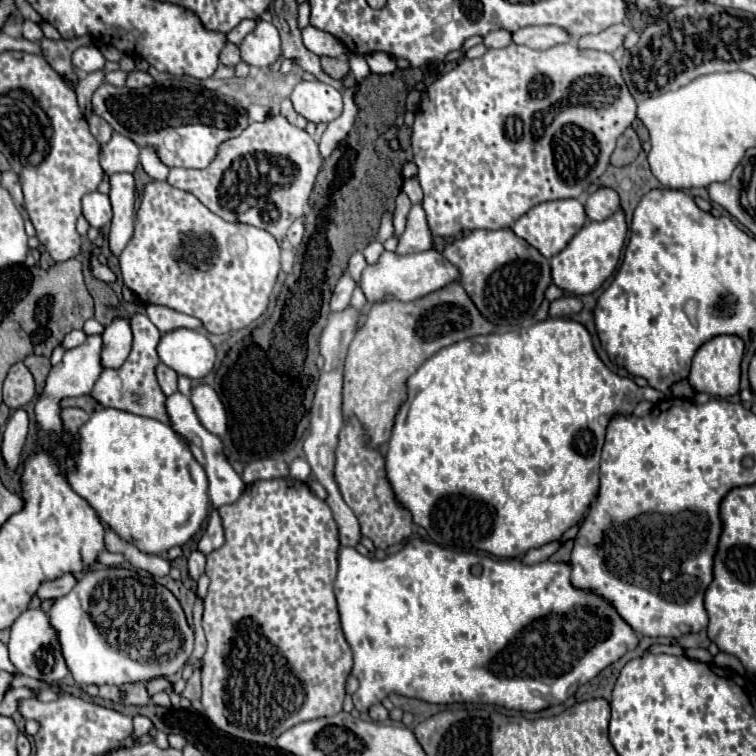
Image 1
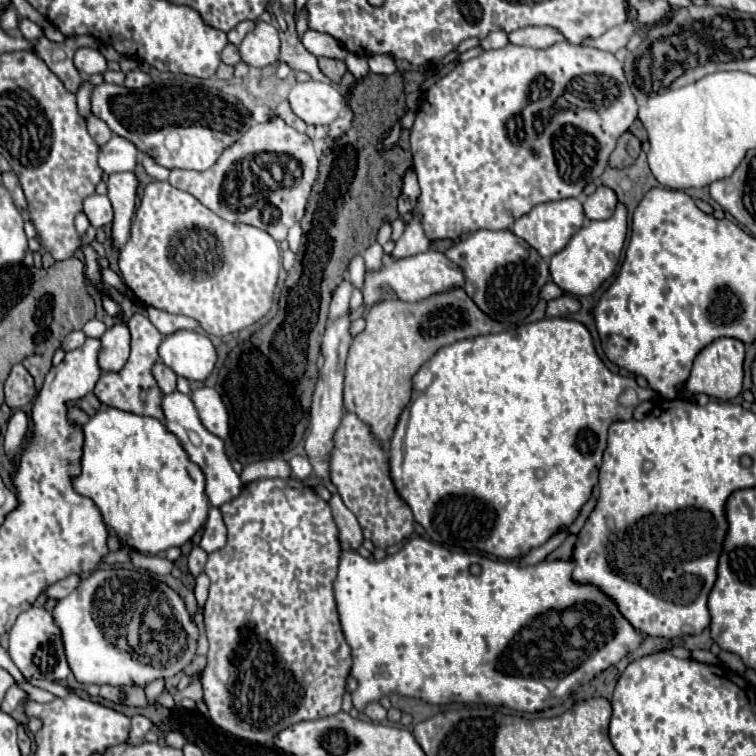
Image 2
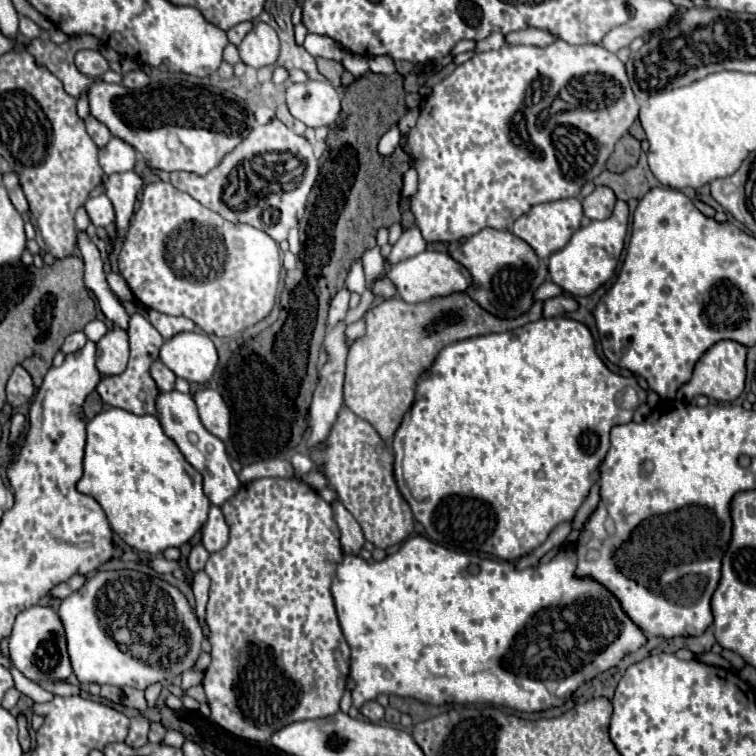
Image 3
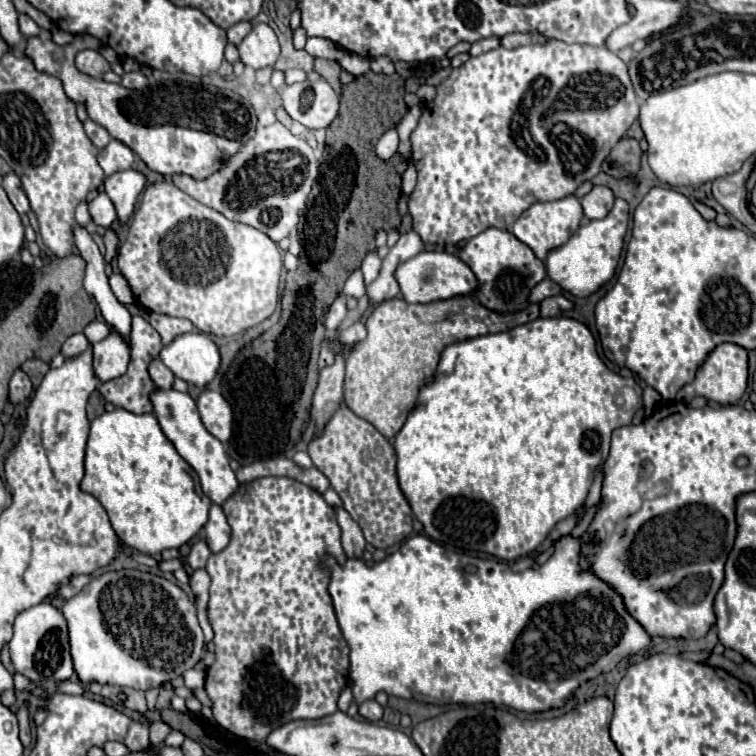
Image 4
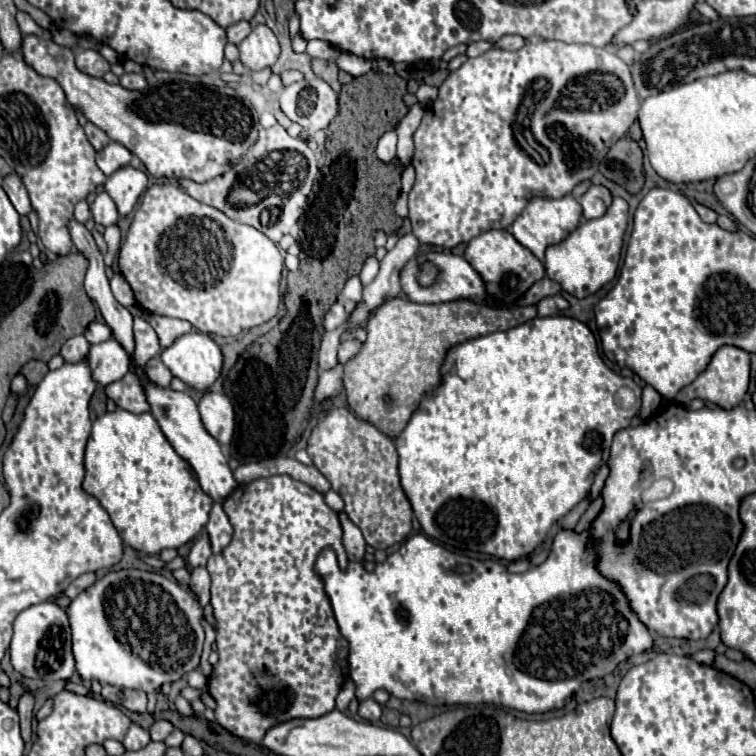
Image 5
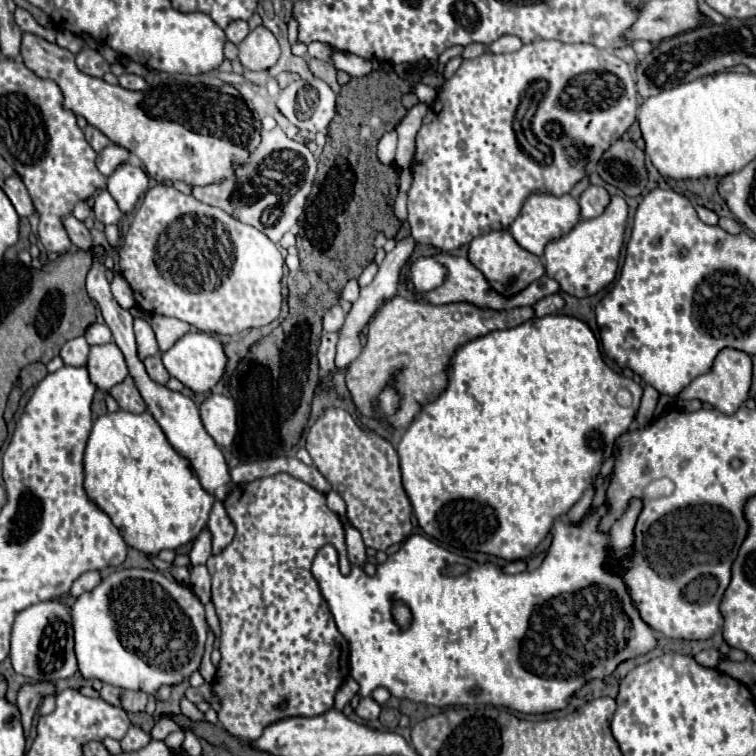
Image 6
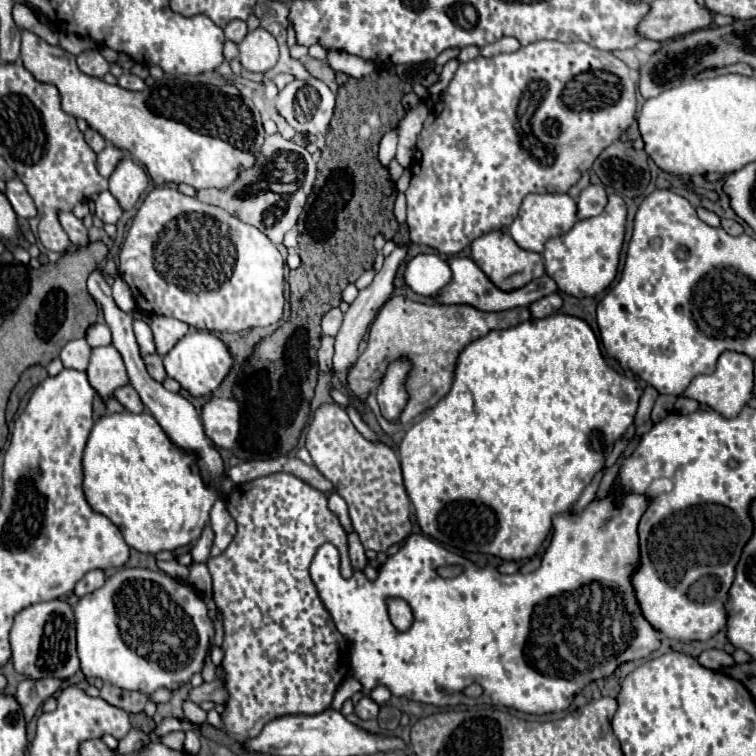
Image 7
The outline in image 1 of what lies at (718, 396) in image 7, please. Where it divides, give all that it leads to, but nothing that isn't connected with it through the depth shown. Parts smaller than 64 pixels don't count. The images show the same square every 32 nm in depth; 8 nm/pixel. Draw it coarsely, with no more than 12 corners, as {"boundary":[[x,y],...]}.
{"boundary":[[714,336],[694,358],[696,392],[740,390],[740,336]]}

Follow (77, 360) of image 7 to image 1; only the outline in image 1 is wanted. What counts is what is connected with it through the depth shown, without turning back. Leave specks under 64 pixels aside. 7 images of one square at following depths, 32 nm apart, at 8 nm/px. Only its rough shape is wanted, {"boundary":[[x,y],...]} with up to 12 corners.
{"boundary":[[72,330],[64,336],[66,350],[86,340],[84,330]]}

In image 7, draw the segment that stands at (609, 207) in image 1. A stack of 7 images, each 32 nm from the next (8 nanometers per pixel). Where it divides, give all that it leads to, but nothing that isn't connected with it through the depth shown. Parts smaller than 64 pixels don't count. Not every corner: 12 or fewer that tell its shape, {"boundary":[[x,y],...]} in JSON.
{"boundary":[[590,184],[578,198],[578,220],[598,216],[608,204],[604,186]]}

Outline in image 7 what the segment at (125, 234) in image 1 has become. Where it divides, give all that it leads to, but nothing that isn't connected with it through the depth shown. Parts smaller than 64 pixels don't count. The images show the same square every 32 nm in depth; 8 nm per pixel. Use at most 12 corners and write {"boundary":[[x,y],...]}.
{"boundary":[[124,158],[108,178],[122,210],[148,186],[142,166]]}

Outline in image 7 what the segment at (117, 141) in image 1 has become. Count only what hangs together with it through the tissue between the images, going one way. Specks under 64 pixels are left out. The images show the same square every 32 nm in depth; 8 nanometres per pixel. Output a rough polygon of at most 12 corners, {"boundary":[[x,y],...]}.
{"boundary":[[108,144],[98,154],[98,172],[104,178],[114,172],[126,156],[124,150]]}

